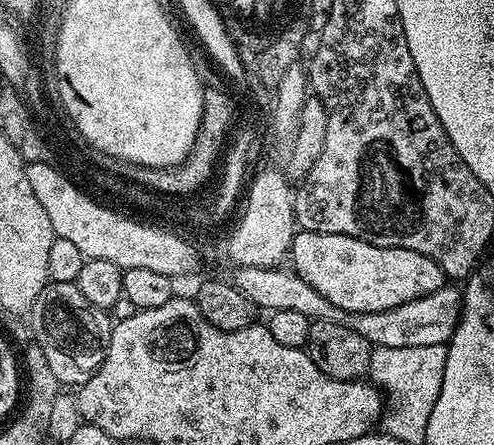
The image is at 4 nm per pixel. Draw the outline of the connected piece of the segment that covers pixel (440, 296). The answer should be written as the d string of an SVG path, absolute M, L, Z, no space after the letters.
M237 266L233 271L232 282L240 292L251 298L251 303L259 310L277 311L278 309L297 310L310 321L320 319L333 321L334 324L346 325L346 329L354 329L358 337L366 337L373 348L401 349L417 348L426 345L445 345L456 327L461 311L462 291L459 286L445 285L434 289L434 293L426 293L426 297L418 297L414 301L406 301L402 305L394 305L394 309L386 309L378 313L350 313L330 304L326 297L318 293L295 270L283 267Z

